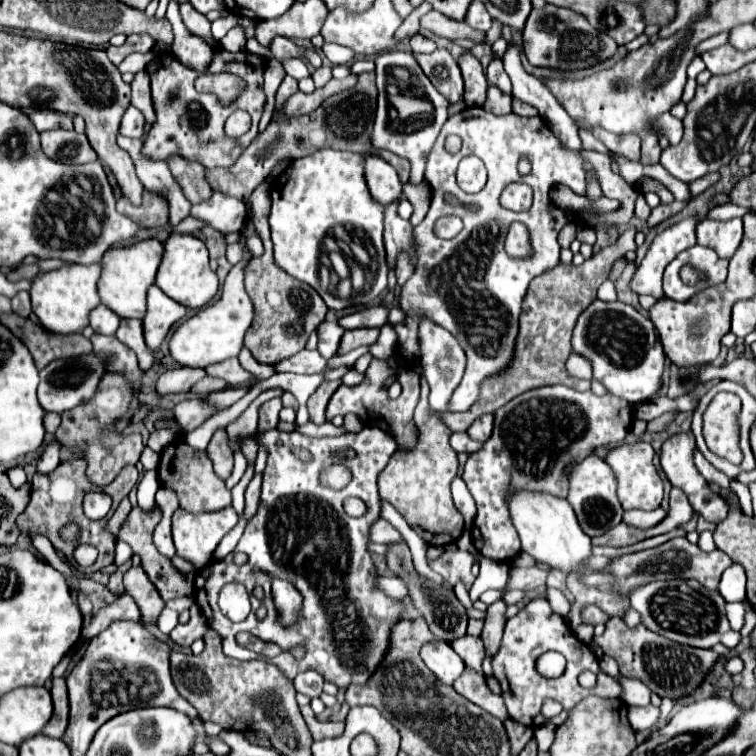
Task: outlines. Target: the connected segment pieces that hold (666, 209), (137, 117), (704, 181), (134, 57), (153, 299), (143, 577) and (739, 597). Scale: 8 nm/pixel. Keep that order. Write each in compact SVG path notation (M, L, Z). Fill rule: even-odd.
M670 203L670 205L658 205L658 207L654 207L652 213L650 213L650 217L648 217L648 227L656 227L658 223L666 221L668 217L680 213L684 207L686 207L684 203Z
M128 107L128 111L122 117L120 133L124 137L142 137L144 135L144 115L136 107Z
M714 173L714 175L704 175L702 179L696 179L694 183L690 183L690 193L696 197L696 195L704 193L710 185L714 185L718 179L720 179L720 173Z
M148 51L148 53L130 53L120 65L118 65L118 71L120 73L138 73L140 69L146 69L146 65L152 61L154 53Z
M156 285L150 287L146 303L148 303L148 307L146 307L146 315L142 319L144 339L146 339L146 345L152 351L156 351L160 347L160 343L164 341L164 337L168 335L170 327L186 315L186 307L176 303L168 295L164 295Z
M130 567L124 575L124 587L126 593L132 595L136 605L142 611L142 623L144 625L156 625L160 611L164 609L164 601L158 595L154 583L150 583L148 575L142 571L142 567Z
M732 563L720 581L720 595L726 601L744 601L746 599L746 571L742 565Z

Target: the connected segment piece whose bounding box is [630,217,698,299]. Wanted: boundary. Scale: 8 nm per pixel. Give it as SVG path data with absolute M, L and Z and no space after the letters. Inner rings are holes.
M694 217L684 219L676 225L672 225L670 229L662 231L652 247L648 249L646 257L642 259L640 267L636 269L632 281L630 281L630 289L634 293L648 293L654 295L656 299L662 299L662 273L666 269L666 265L684 249L696 245L696 229L698 221Z

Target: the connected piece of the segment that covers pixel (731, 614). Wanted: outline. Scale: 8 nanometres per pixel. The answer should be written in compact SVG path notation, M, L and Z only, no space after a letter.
M728 603L726 605L726 617L730 621L730 627L734 631L740 631L744 625L744 605L742 603Z

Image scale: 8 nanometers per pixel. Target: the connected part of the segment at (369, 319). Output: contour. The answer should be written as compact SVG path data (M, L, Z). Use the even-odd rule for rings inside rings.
M384 305L378 307L366 307L362 311L356 311L352 315L346 315L338 319L338 325L345 330L356 328L380 328L388 323L388 309Z

